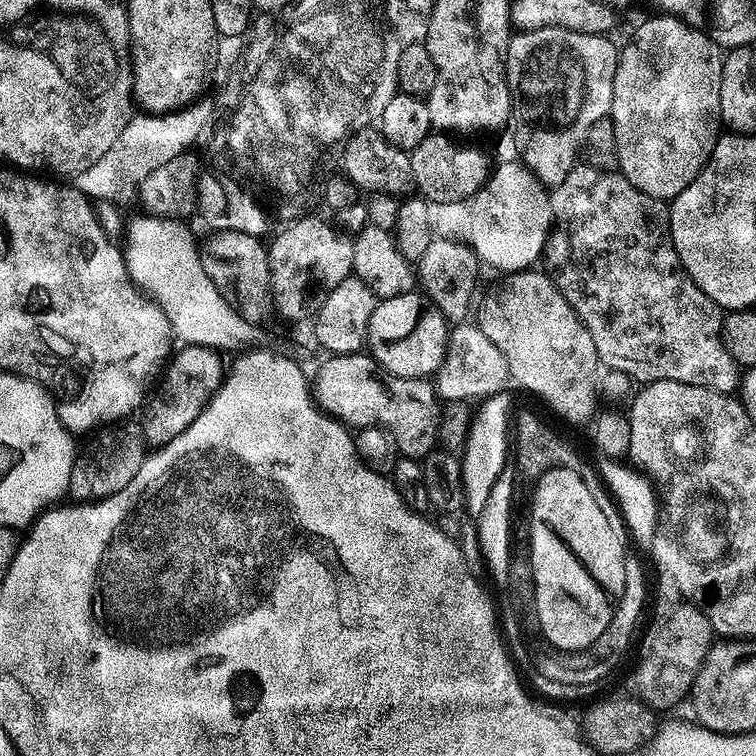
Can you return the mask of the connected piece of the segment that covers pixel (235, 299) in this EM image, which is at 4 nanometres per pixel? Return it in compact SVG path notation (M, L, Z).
M216 230L208 241L199 245L202 266L206 274L210 274L210 282L218 286L224 299L230 301L247 320L259 321L264 312L264 304L270 300L270 266L268 250L261 237L242 234L241 232L225 232Z

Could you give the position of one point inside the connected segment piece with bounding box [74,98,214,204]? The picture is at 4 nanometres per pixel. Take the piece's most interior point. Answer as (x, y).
(149, 139)

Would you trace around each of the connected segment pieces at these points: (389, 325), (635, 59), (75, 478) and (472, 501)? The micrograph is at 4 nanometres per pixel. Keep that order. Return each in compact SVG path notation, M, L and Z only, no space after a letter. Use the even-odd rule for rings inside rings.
M413 290L401 296L380 300L377 303L374 314L370 314L366 348L372 359L379 362L380 367L386 369L390 374L423 380L435 377L436 371L444 361L444 355L448 352L449 335L450 325L445 320L442 310L438 310L438 306L434 306L434 302L430 302L427 296Z
M652 14L649 20L644 20L636 28L636 33L628 40L625 48L621 47L618 52L616 62L616 73L614 74L614 98L612 99L612 110L610 113L610 123L614 130L616 139L616 149L618 150L618 162L620 175L626 177L642 194L650 194L650 198L658 198L665 202L671 202L675 196L682 194L694 178L706 166L710 154L716 145L716 139L722 135L722 125L720 122L720 103L722 102L722 62L724 52L719 44L714 43L705 32L699 28L691 28L684 20L679 20L677 16L667 14Z
M139 424L108 426L95 433L86 450L81 449L72 463L67 497L73 503L92 503L118 493L138 474L146 455L143 427Z
M507 391L495 392L494 395L481 399L475 409L472 425L460 456L460 477L464 483L464 506L467 515L477 518L485 509L494 482L502 473L505 461L510 456L510 414L512 400Z

